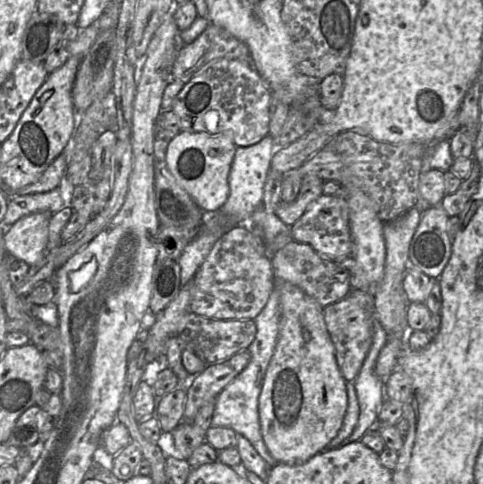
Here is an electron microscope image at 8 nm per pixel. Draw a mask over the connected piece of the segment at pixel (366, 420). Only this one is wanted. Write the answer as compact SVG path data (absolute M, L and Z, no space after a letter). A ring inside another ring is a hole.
M374 319L371 347L353 381L359 404L358 423L352 434L343 440L339 447L360 440L367 431L377 425L378 413L386 400L386 395L383 380L375 374L375 364L386 340L387 333L380 322Z

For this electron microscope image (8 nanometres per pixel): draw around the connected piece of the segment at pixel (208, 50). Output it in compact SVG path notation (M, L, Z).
M210 23L191 44L183 44L172 67L172 80L189 82L206 64L222 59L235 59L253 67L247 45L224 28Z

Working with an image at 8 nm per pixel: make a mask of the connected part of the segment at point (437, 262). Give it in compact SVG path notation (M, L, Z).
M441 202L421 212L409 246L410 265L432 279L438 279L451 256L447 232L448 214Z

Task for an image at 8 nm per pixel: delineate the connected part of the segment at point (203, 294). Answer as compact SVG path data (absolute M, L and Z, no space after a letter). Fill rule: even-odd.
M235 226L225 234L223 234L220 239L216 241L209 255L202 263L202 265L198 268L193 278L186 283L189 284L190 309L192 312L197 315L216 320L254 320L266 306L269 297L276 286L276 278L272 267L272 261L270 259L270 253L268 252L265 241L261 236L254 233L252 230L252 227L250 229L247 229L244 226Z

